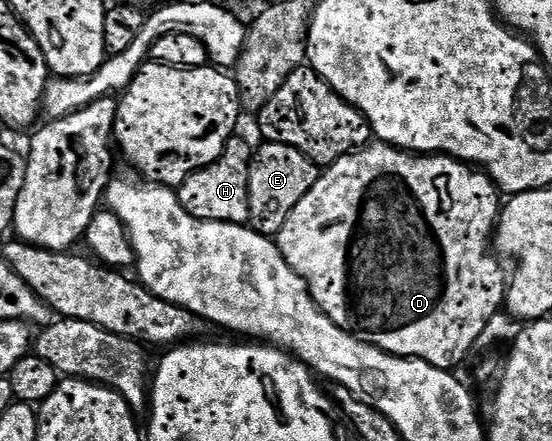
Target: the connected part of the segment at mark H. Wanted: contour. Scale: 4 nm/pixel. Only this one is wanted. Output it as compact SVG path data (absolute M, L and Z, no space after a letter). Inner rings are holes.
M238 134L231 136L220 158L216 158L216 162L191 174L176 190L180 206L184 206L184 210L188 210L192 218L225 224L249 225L248 174L250 173L252 144L241 140L240 136Z

